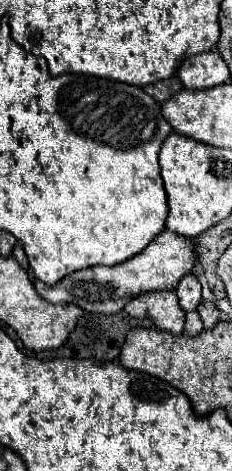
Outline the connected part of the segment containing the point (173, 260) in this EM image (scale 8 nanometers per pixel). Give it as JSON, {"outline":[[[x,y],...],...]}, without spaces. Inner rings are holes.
{"outline":[[[164,229],[142,253],[134,255],[126,263],[120,263],[114,267],[106,267],[106,265],[88,267],[88,269],[70,273],[56,285],[46,285],[40,281],[34,281],[34,287],[50,303],[74,303],[84,311],[118,313],[124,307],[124,303],[128,303],[128,299],[134,299],[140,293],[174,289],[178,279],[184,273],[192,271],[194,259],[196,259],[196,253],[194,253],[192,239],[180,237],[180,235]]]}

